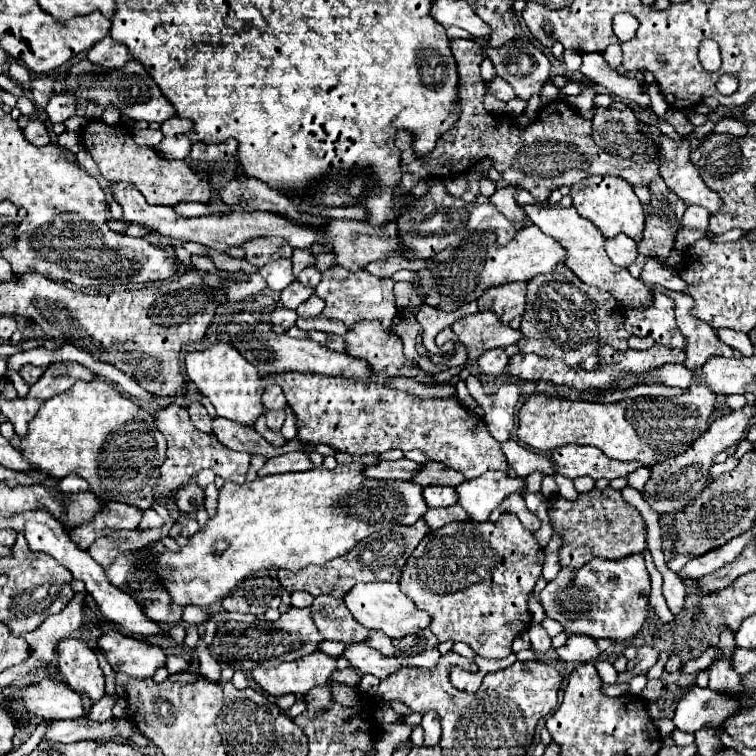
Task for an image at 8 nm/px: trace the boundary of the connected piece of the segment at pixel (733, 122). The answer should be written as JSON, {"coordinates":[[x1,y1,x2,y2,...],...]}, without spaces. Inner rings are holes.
{"coordinates":[[724,117,716,123,716,129,718,133,730,133,730,135,746,135,748,131,748,125,742,121,742,119,736,119,736,117]]}

